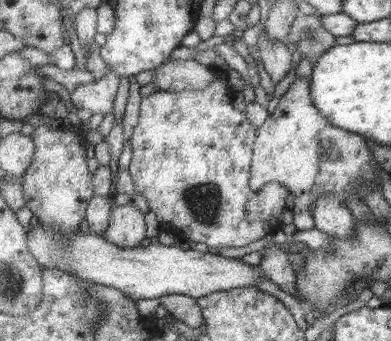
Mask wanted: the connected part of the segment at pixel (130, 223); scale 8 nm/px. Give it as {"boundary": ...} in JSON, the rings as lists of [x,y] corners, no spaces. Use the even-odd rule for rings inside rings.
{"boundary":[[[133,202],[120,206],[114,204],[110,221],[101,236],[118,247],[136,247],[147,236],[144,216]]]}

